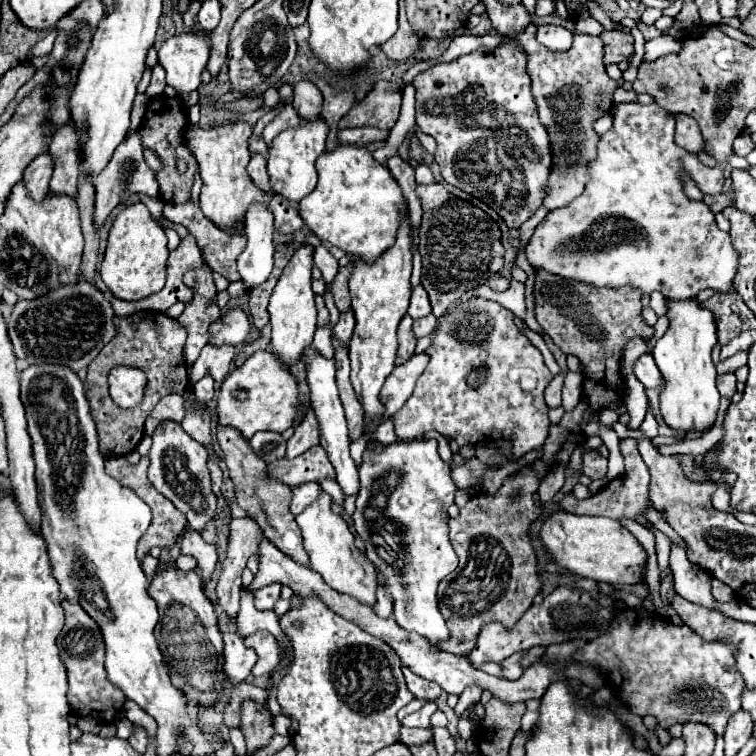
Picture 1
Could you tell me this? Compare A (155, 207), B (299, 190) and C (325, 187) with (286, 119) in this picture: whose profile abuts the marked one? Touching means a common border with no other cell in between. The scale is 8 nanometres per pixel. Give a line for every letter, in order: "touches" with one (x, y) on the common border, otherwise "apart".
A: apart
B: touches (282, 131)
C: apart

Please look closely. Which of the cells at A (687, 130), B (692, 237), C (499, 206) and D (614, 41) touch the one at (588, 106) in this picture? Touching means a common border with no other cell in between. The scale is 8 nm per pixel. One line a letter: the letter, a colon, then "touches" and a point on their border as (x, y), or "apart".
A: apart
B: touches (586, 181)
C: touches (541, 121)
D: touches (602, 49)

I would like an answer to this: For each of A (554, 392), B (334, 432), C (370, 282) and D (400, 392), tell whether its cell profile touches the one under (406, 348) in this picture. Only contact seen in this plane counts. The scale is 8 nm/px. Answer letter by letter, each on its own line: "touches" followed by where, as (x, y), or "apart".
A: apart
B: apart
C: touches (397, 339)
D: touches (404, 361)

